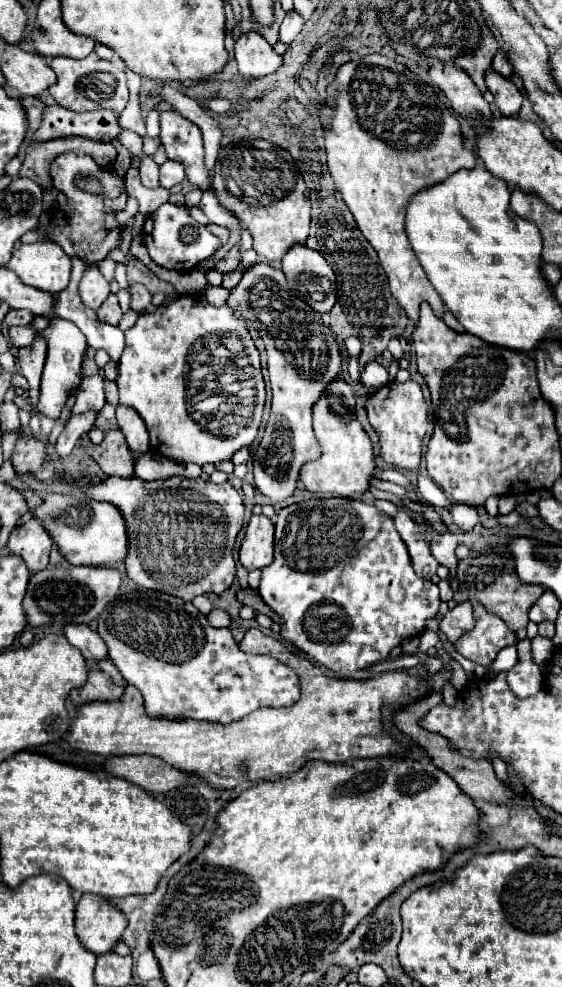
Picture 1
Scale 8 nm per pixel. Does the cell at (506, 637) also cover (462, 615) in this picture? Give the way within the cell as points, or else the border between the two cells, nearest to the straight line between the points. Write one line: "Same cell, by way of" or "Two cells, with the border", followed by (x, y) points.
Two cells, with the border (454, 644), (464, 634), (471, 632), (472, 628), (474, 628), (473, 606), (469, 601)

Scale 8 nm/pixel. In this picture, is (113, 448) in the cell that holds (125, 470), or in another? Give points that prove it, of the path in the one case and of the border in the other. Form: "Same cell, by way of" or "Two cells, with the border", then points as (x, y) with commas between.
Same cell, by way of (115, 459)

